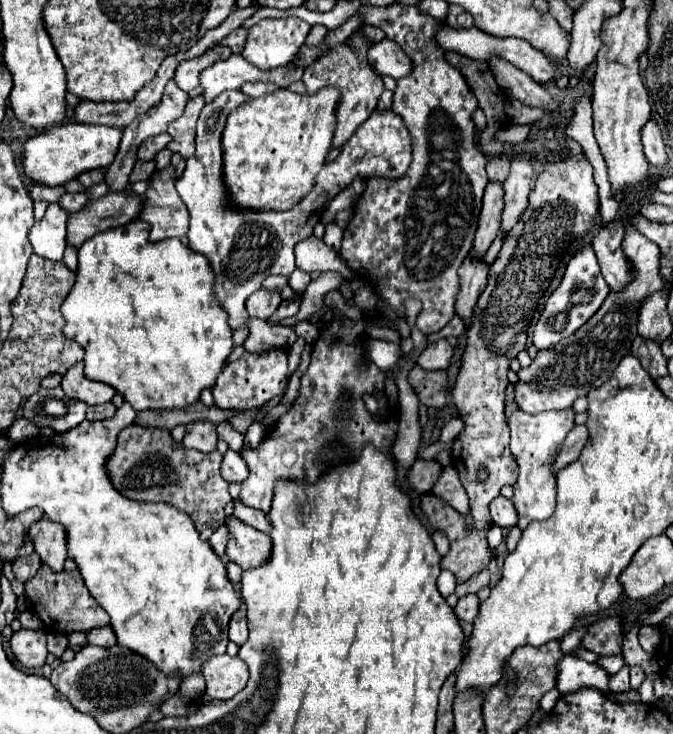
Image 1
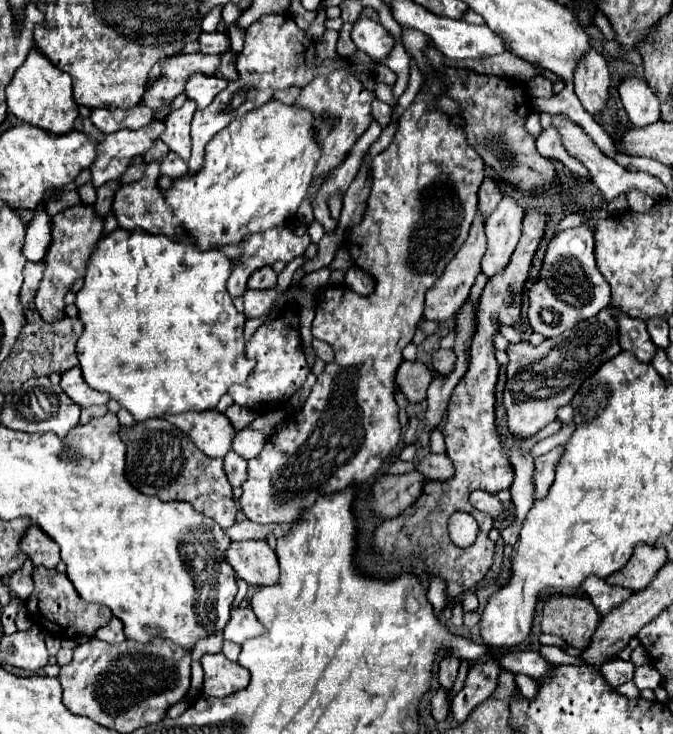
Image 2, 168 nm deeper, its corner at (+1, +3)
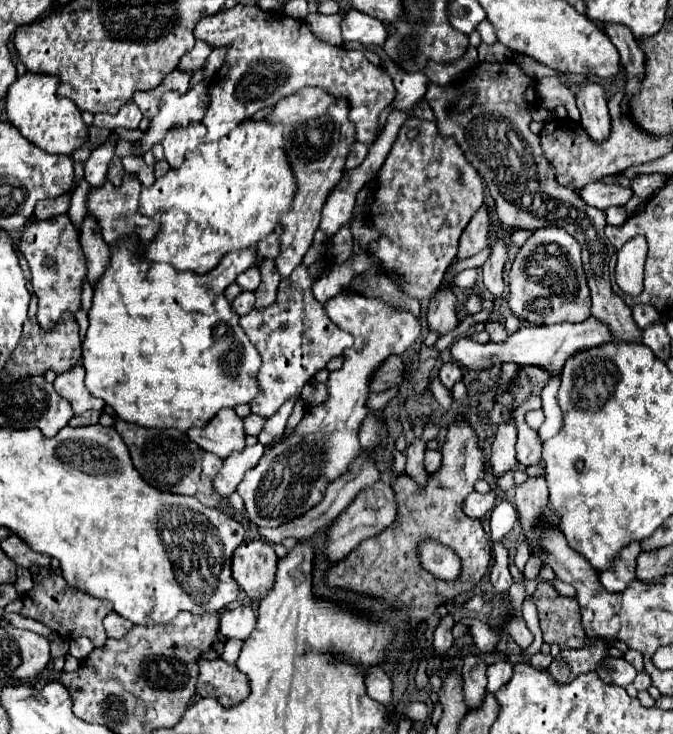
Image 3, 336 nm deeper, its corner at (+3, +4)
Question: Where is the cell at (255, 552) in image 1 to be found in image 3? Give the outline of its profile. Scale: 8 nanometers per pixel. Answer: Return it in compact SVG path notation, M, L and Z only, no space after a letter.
M244 541L232 557L232 575L250 599L262 599L274 585L278 557L268 541Z

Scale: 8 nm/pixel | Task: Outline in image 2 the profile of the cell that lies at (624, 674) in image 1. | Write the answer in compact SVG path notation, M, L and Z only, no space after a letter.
M616 658L616 660L612 660L612 662L604 662L604 664L600 666L600 674L606 678L606 682L608 682L610 686L618 688L620 684L632 680L634 664Z

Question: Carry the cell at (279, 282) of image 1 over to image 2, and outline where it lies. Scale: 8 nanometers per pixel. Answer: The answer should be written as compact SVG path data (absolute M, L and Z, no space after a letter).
M270 266L256 270L256 274L252 274L248 280L248 288L252 290L268 290L274 286L276 286L276 272Z

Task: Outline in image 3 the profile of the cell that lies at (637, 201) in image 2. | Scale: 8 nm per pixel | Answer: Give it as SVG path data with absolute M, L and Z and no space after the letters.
M590 183L578 191L578 195L596 209L608 209L614 205L626 205L626 201L632 197L632 189L620 187L620 185L606 185L606 183Z

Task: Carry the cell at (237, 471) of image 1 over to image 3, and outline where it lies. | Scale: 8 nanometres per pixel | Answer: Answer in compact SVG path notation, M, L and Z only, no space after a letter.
M256 443L254 447L246 447L240 453L232 453L230 457L224 459L224 467L218 471L218 475L212 481L212 487L218 495L228 497L234 493L234 489L238 487L238 483L242 481L244 473L248 469L252 469L254 465L258 465L260 457L264 453L264 445Z

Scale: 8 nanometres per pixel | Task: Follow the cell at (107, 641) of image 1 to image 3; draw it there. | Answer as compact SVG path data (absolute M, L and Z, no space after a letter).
M114 611L108 613L106 619L104 619L104 629L106 629L106 633L108 633L110 639L120 639L120 637L124 637L124 635L130 631L130 627L132 627L132 623L126 621L124 617L120 617L120 615L114 613Z

